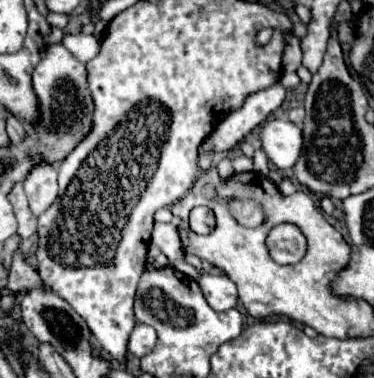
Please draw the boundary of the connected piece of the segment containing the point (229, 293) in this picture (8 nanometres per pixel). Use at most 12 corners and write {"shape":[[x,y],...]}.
{"shape":[[222,273],[198,279],[208,305],[228,311],[238,301],[236,285]]}

